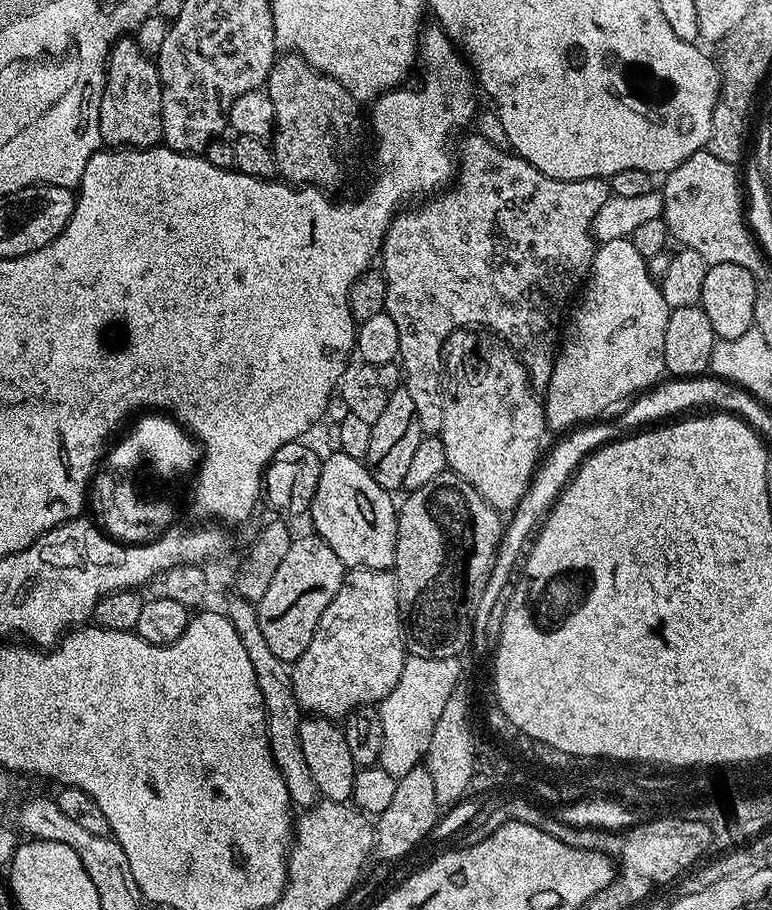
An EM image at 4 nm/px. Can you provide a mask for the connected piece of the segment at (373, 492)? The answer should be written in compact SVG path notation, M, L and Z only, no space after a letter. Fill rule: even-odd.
M336 450L333 456L325 455L320 466L318 478L318 490L312 499L310 517L315 535L321 536L338 554L338 558L344 564L345 569L369 568L370 570L388 570L396 557L396 513L397 501L392 501L393 493L387 488L378 486L374 478L368 472L368 465L363 460L350 458L350 454Z

